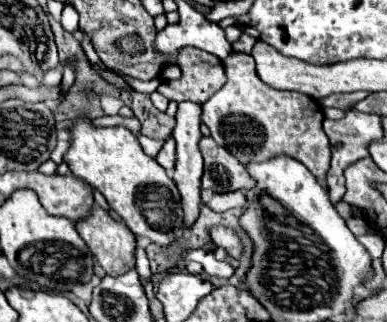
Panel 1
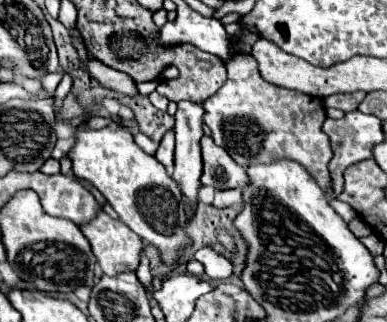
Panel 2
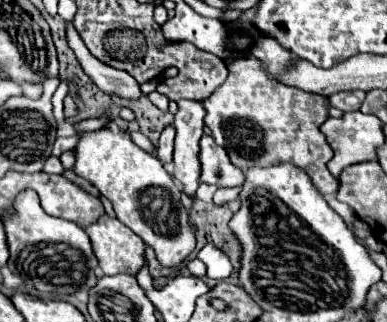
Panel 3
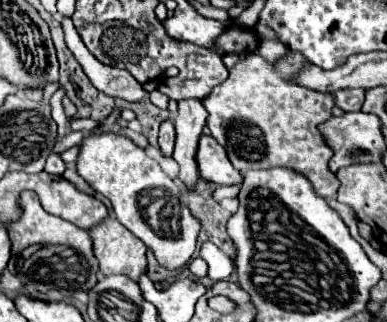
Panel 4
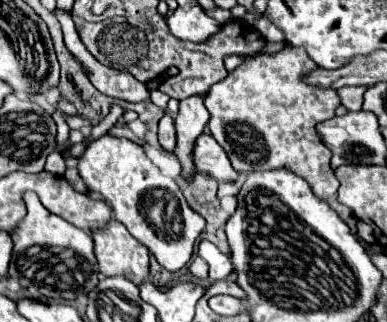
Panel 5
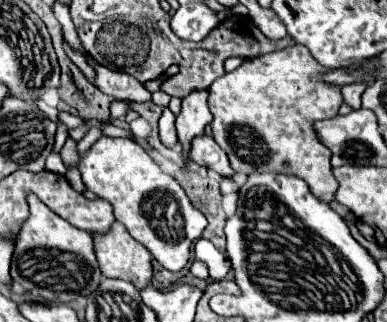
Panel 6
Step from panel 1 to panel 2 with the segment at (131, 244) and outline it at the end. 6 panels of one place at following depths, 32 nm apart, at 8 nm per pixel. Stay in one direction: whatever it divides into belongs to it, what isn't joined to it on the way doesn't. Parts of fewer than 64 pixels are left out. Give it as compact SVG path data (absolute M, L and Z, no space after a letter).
M100 212L92 222L80 226L80 230L88 238L104 274L116 276L138 270L140 254L144 250L142 238L128 230L126 224Z

